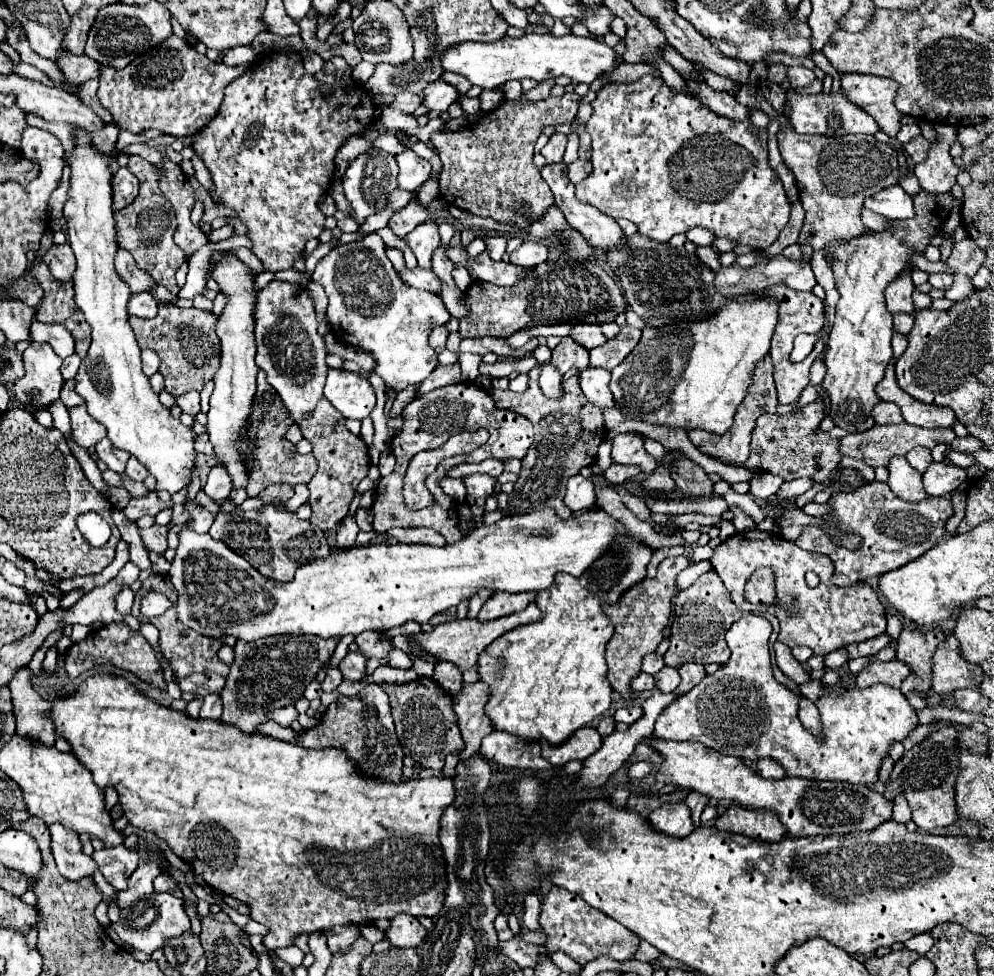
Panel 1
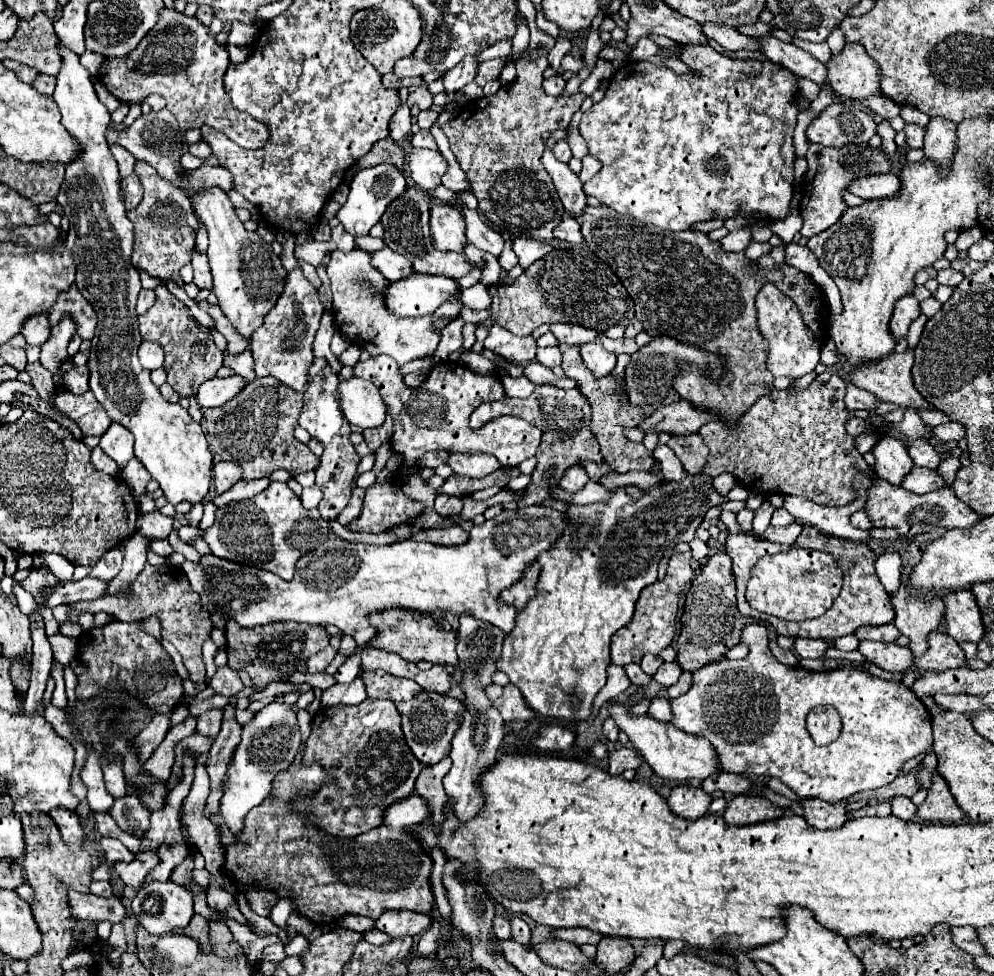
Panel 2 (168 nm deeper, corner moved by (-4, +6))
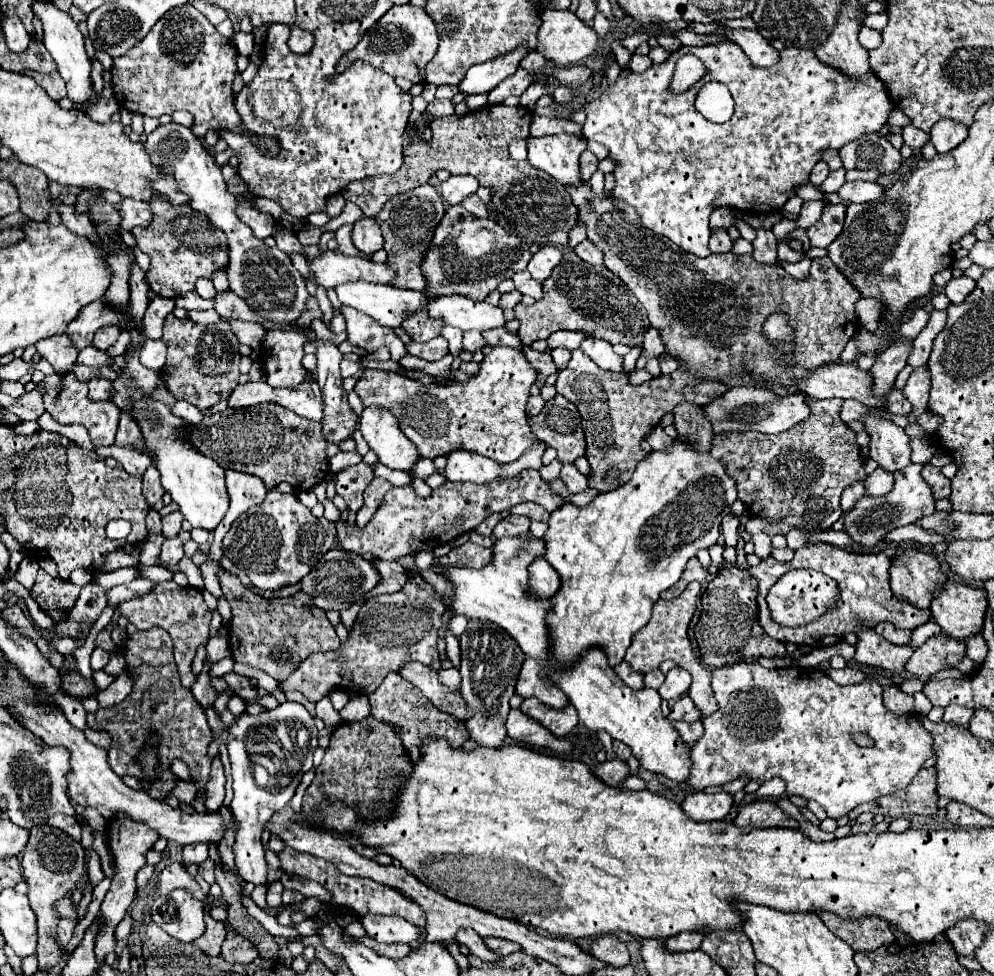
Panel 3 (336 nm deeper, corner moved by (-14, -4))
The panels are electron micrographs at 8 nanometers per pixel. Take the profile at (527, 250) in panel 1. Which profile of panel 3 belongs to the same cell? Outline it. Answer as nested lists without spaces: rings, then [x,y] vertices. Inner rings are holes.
[[[544,246],[544,248],[540,248],[540,250],[532,256],[532,260],[528,262],[528,272],[530,272],[530,276],[532,276],[534,280],[544,282],[544,280],[550,276],[552,268],[554,268],[560,260],[562,260],[562,252],[560,252],[558,248],[554,248],[554,246]]]

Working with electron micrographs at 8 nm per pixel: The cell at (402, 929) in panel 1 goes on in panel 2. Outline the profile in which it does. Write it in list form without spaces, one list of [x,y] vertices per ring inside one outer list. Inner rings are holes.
[[[386,910],[374,922],[380,932],[386,932],[388,936],[398,938],[398,936],[416,936],[424,932],[430,926],[430,916],[418,914],[418,912]]]

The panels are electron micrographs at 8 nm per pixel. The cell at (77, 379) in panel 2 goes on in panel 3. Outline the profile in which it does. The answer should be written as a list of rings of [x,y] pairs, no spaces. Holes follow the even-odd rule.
[[[92,378],[88,382],[88,388],[90,388],[88,398],[92,398],[92,400],[108,400],[110,392],[112,392],[110,380],[106,380],[106,378]]]

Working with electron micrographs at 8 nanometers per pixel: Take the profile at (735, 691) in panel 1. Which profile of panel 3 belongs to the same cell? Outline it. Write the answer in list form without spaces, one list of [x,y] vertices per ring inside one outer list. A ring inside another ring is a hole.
[[[736,662],[732,666],[712,670],[712,692],[714,692],[714,698],[718,702],[718,710],[716,710],[716,714],[710,714],[708,718],[702,720],[704,734],[700,736],[700,740],[696,740],[696,746],[692,746],[692,774],[690,774],[688,784],[694,786],[696,790],[704,790],[706,786],[724,786],[736,778],[748,778],[752,782],[766,782],[766,780],[772,780],[778,776],[786,782],[786,794],[788,796],[796,794],[802,798],[816,800],[826,810],[828,818],[838,820],[838,818],[846,816],[852,808],[856,808],[858,804],[864,804],[864,802],[870,802],[874,798],[902,790],[904,786],[908,786],[912,782],[912,778],[918,774],[922,764],[934,756],[932,736],[924,730],[922,722],[918,720],[918,714],[894,714],[894,712],[890,712],[882,702],[882,686],[876,680],[864,680],[860,684],[840,686],[828,674],[818,672],[818,670],[786,670],[786,668],[766,670],[758,662],[756,664],[754,662]],[[854,732],[866,732],[868,738],[874,740],[874,746],[868,746],[868,748],[858,746],[852,740]]]

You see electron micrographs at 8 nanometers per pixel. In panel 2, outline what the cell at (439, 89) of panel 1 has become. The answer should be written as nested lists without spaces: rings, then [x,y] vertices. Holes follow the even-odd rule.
[[[468,54],[464,56],[464,60],[460,64],[456,64],[450,72],[444,74],[444,84],[446,84],[446,92],[452,94],[456,90],[460,90],[462,86],[466,86],[468,82],[474,80],[474,76],[478,74],[478,58]],[[450,80],[450,84],[448,84]]]

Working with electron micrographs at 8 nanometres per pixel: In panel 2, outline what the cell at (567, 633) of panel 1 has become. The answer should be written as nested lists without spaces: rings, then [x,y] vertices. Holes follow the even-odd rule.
[[[688,474],[684,480],[680,482],[674,482],[674,480],[664,480],[660,482],[660,486],[656,488],[650,488],[644,492],[644,496],[640,500],[632,500],[632,496],[626,494],[624,488],[618,488],[608,500],[604,502],[598,502],[598,504],[588,504],[588,506],[570,506],[568,508],[568,516],[570,516],[570,528],[566,526],[566,532],[562,532],[562,536],[558,538],[558,542],[554,542],[554,546],[546,552],[542,552],[538,556],[538,564],[542,566],[542,574],[540,574],[540,580],[536,584],[536,596],[524,606],[524,610],[518,612],[516,616],[516,628],[506,636],[506,644],[504,644],[504,652],[502,652],[502,658],[498,660],[498,668],[502,672],[508,674],[510,682],[514,686],[518,686],[518,690],[522,692],[522,696],[526,698],[526,702],[530,704],[530,708],[540,714],[540,716],[558,716],[558,718],[566,718],[566,720],[586,720],[590,716],[590,708],[592,708],[592,700],[596,698],[596,694],[600,692],[600,688],[606,684],[606,666],[610,664],[610,640],[614,636],[614,632],[622,626],[626,626],[630,620],[632,620],[632,614],[634,614],[634,604],[640,596],[640,592],[654,584],[656,578],[658,578],[658,562],[662,560],[664,552],[668,548],[674,548],[678,542],[686,542],[690,544],[694,538],[696,538],[696,528],[702,524],[708,508],[716,506],[716,504],[722,504],[724,498],[720,498],[712,484],[710,484],[710,476],[706,474]],[[572,694],[576,694],[580,698],[580,708],[574,710],[570,700],[572,700]]]

